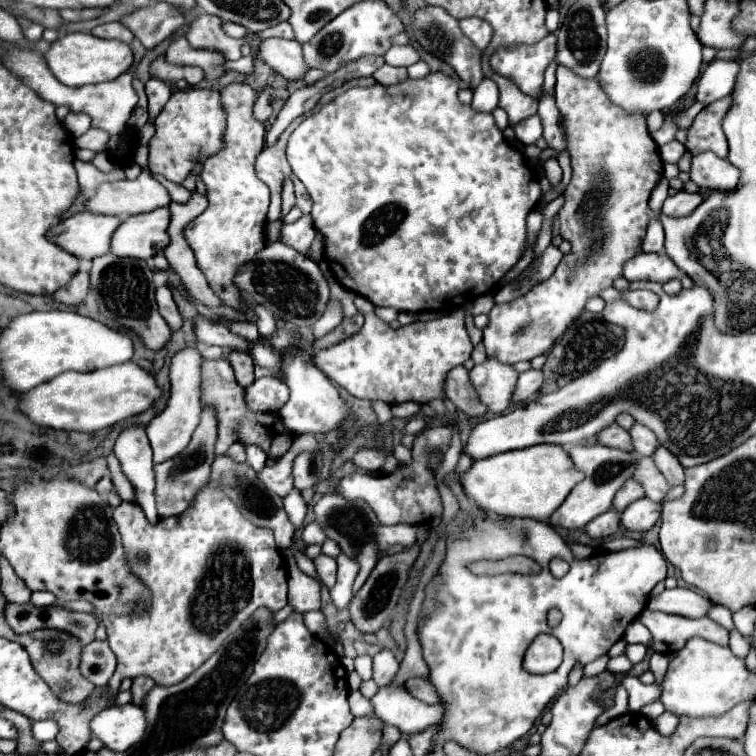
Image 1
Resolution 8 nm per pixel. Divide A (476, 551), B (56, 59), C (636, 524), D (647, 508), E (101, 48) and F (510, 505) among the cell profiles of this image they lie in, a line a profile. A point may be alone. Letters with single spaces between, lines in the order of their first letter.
A
B E
C D
F

